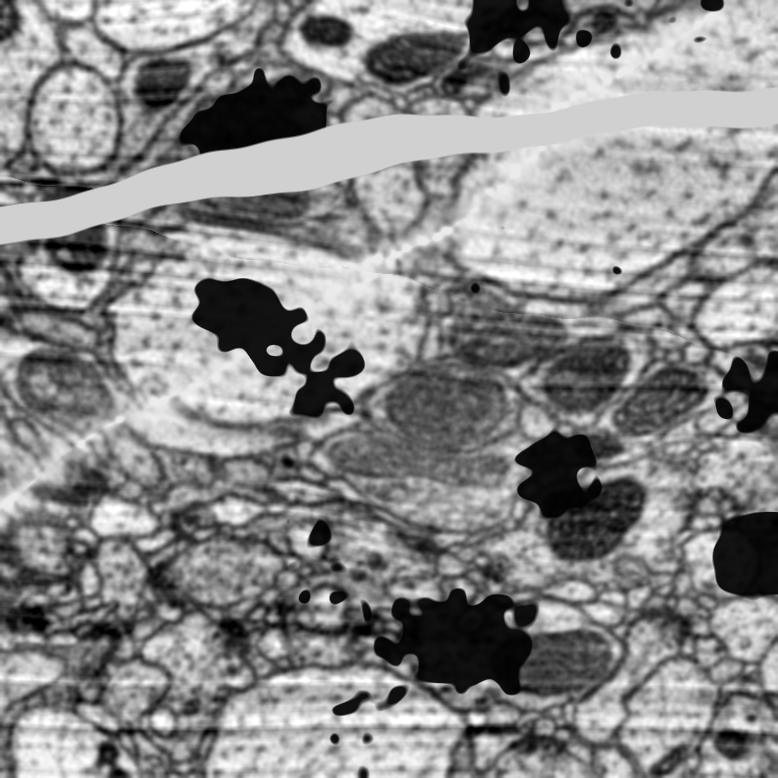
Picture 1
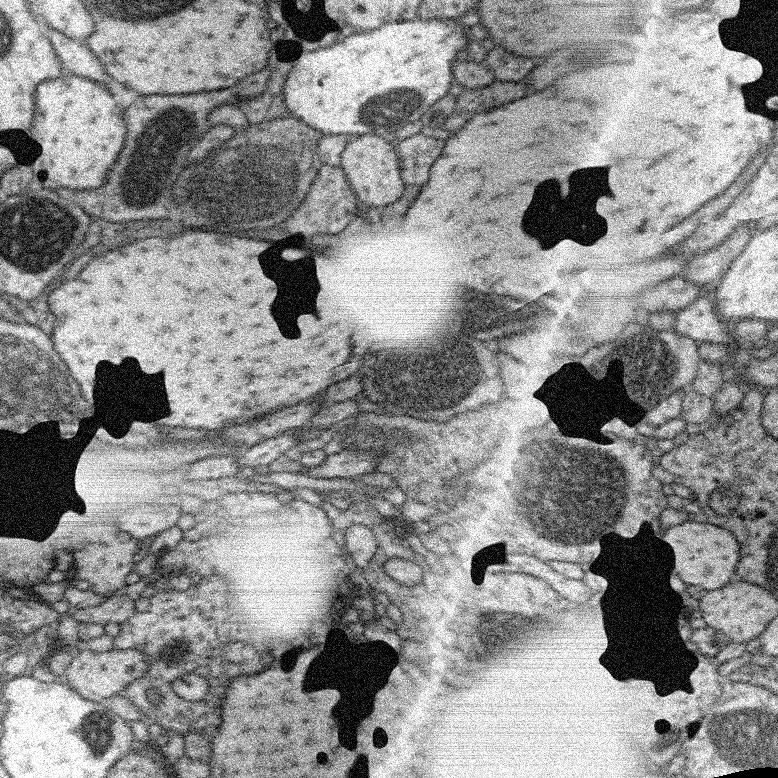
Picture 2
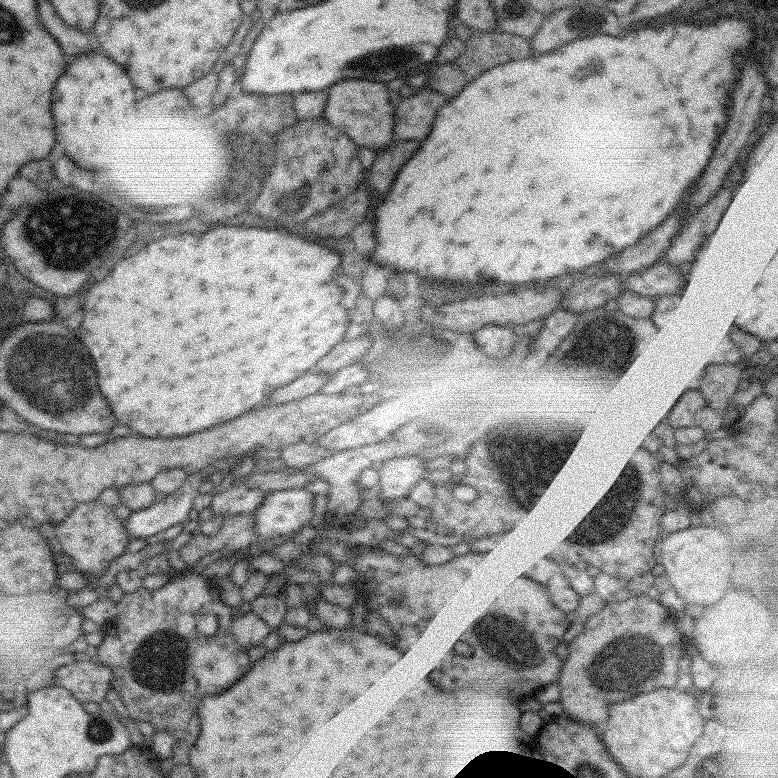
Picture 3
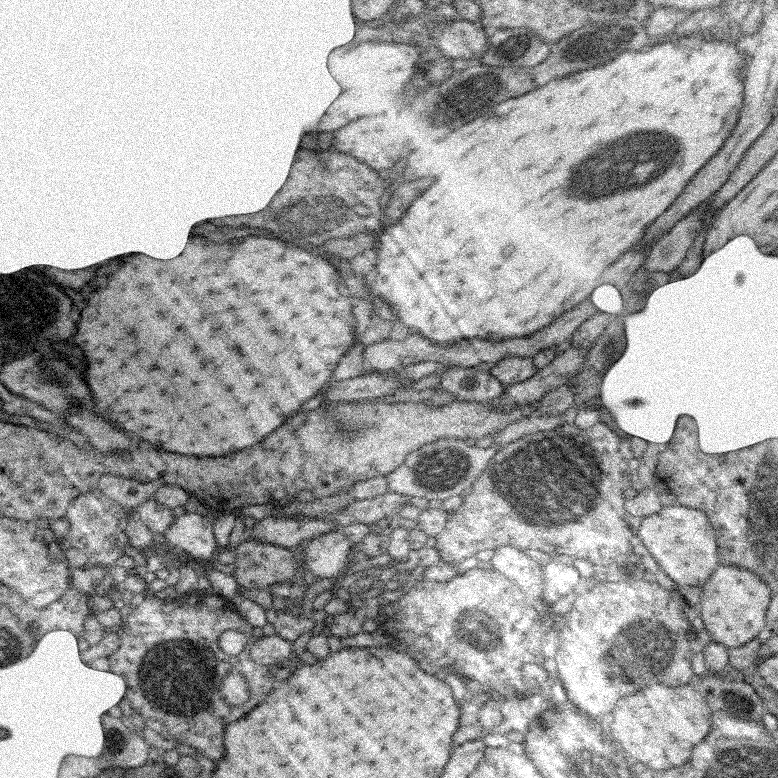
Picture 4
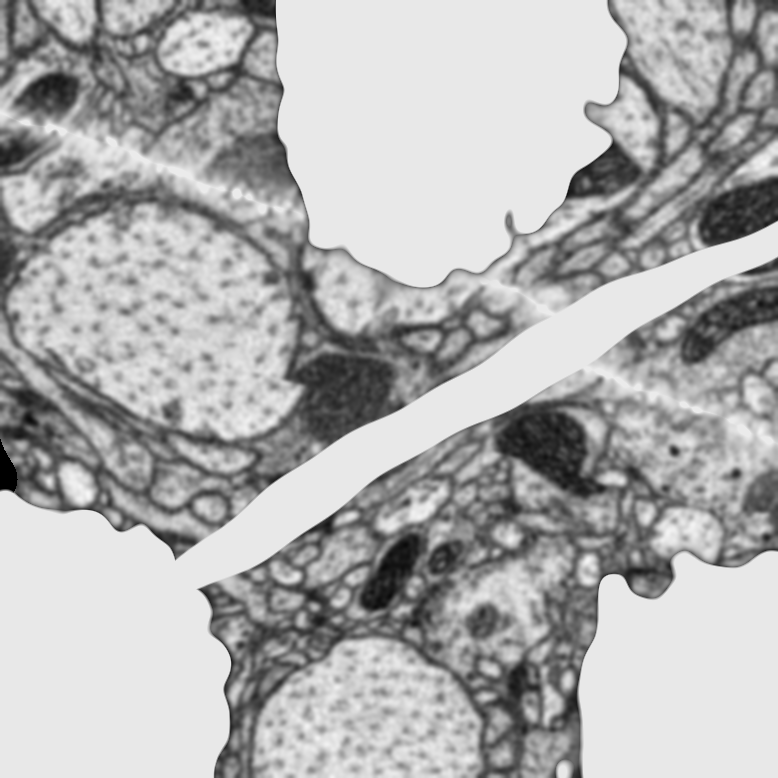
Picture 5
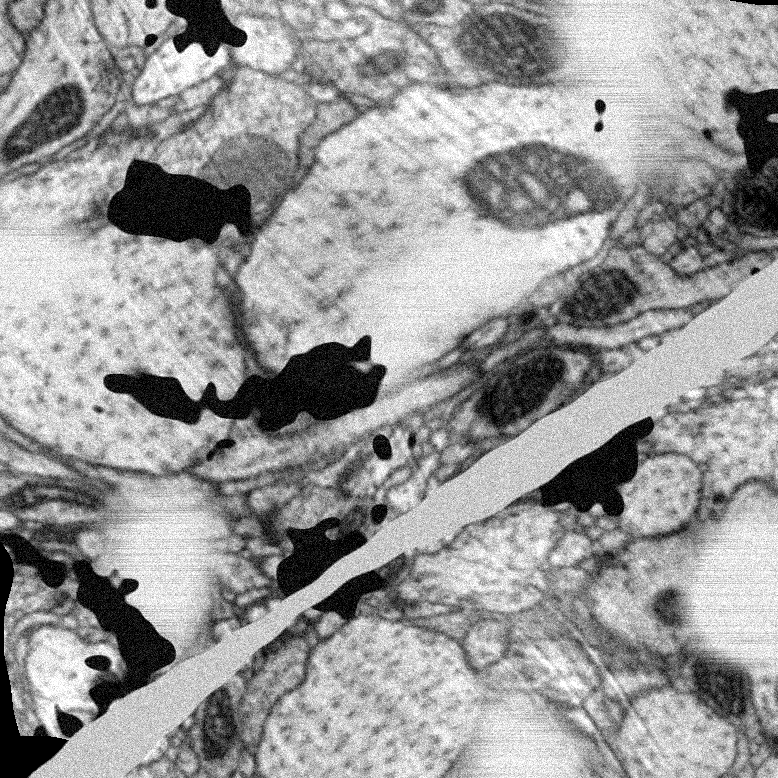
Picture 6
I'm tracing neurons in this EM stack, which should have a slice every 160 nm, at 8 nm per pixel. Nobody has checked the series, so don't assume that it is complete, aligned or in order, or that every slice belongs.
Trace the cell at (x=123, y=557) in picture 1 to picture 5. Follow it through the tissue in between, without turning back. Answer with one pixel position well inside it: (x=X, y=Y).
(x=131, y=461)

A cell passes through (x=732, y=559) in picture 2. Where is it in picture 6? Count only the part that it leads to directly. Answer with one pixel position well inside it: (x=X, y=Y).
(x=660, y=493)

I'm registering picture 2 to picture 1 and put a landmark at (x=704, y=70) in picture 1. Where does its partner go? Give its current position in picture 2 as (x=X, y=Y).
(x=707, y=93)

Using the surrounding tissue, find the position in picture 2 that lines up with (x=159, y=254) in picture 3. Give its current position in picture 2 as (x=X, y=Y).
(x=127, y=256)

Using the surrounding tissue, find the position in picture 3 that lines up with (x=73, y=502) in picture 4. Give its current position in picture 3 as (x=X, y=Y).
(x=65, y=508)

